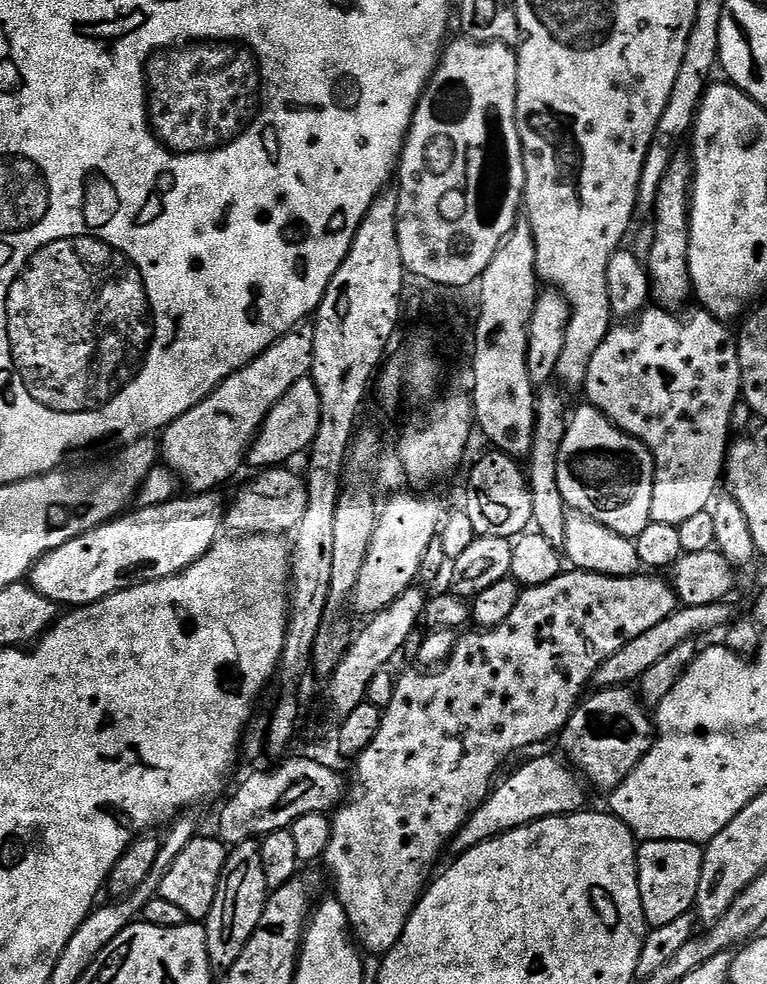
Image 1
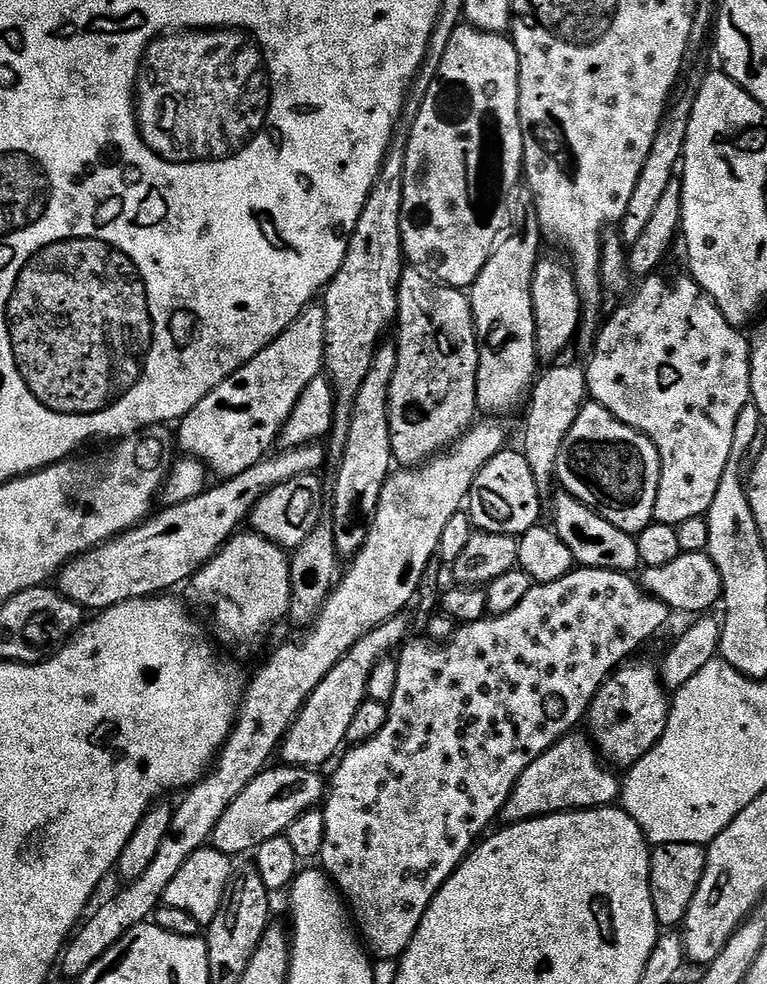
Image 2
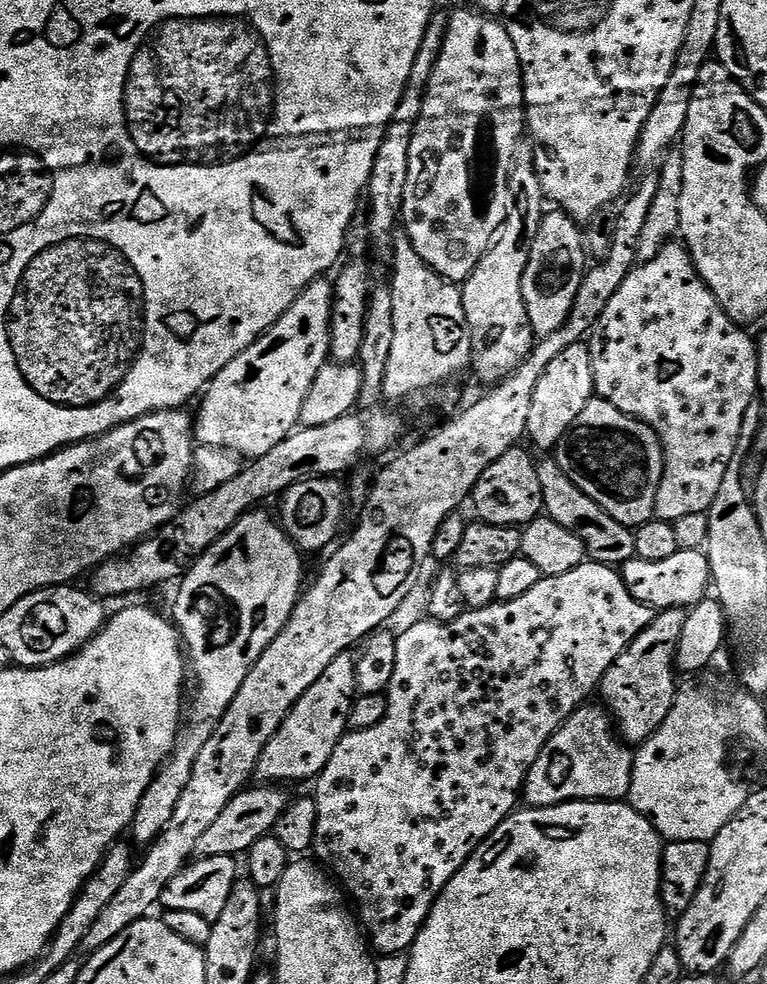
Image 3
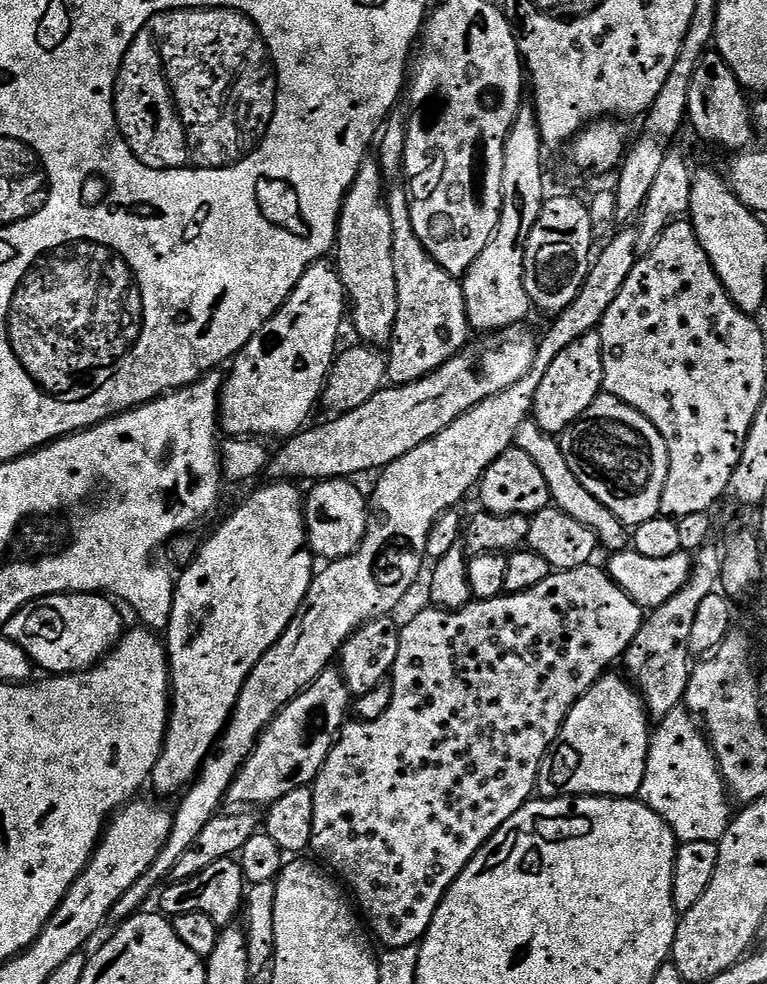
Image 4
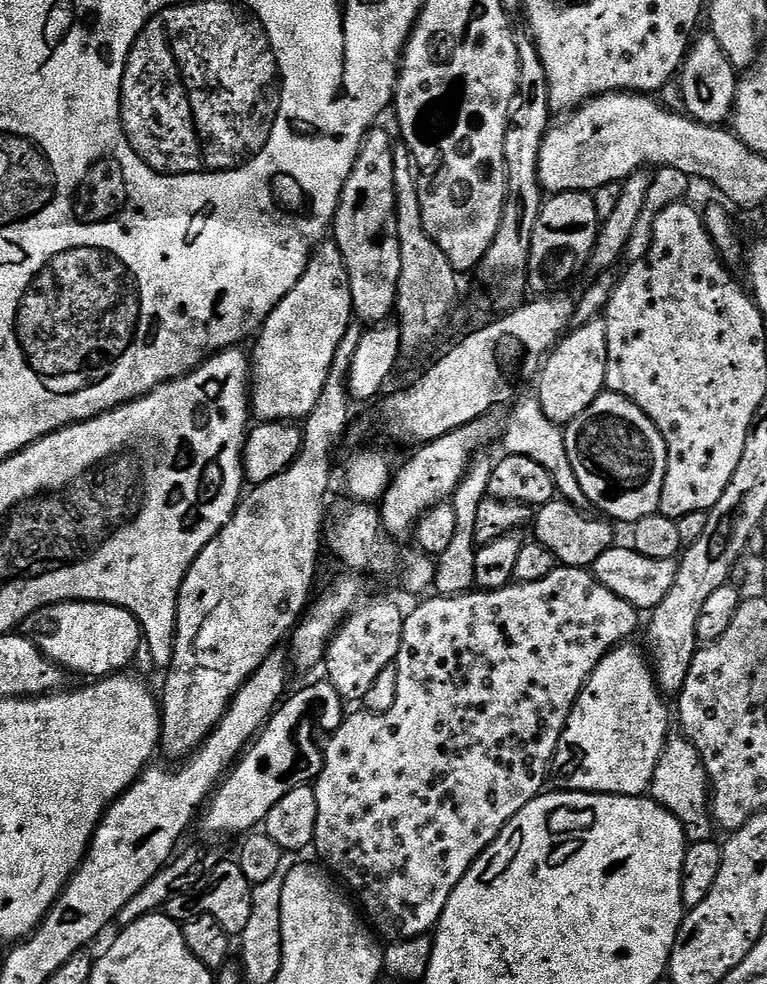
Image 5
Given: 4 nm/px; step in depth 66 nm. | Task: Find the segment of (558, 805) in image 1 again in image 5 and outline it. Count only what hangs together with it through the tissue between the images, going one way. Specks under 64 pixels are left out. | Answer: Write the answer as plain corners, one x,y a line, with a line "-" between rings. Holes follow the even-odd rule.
633,642
616,645
605,654
590,674
584,689
568,715
564,733
556,747
554,768
568,779
567,787
574,792
599,792
614,796
642,796
652,787
654,770
664,745
670,739
668,708
656,679
649,657

